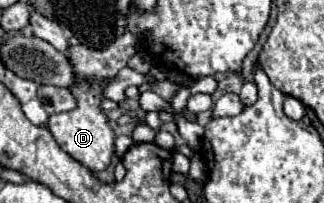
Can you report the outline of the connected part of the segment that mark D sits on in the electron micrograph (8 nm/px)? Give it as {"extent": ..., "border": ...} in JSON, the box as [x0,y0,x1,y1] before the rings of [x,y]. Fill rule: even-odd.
{"extent":[48,31,140,171],"border":[[[126,31],[106,49],[90,49],[86,45],[72,45],[68,51],[68,59],[76,69],[76,83],[70,87],[70,91],[74,91],[78,107],[68,113],[52,115],[48,121],[48,129],[54,135],[56,143],[68,155],[72,159],[76,159],[78,163],[82,163],[84,167],[88,167],[90,171],[104,171],[110,165],[112,153],[114,153],[114,141],[116,141],[116,135],[110,129],[108,121],[100,109],[100,101],[102,101],[100,83],[104,77],[114,77],[122,67],[126,67],[130,55],[134,55],[138,51],[138,45],[140,43],[134,37],[134,33]]]}

